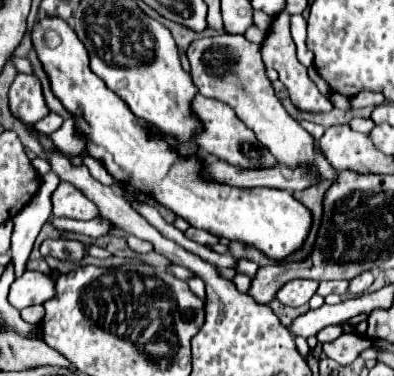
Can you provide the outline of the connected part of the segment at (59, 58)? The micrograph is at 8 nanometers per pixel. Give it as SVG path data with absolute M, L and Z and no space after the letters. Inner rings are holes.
M47 16L41 18L33 28L33 46L39 60L43 62L45 72L49 74L53 94L77 120L79 132L87 136L89 156L97 160L101 158L105 168L109 168L109 174L113 174L117 180L153 194L157 202L185 218L191 226L209 230L217 238L253 246L275 262L283 262L305 244L313 224L313 214L309 208L305 208L293 198L293 194L285 190L243 190L201 180L201 176L197 176L201 174L201 162L175 154L173 148L169 148L167 142L163 142L157 132L153 132L153 128L133 116L129 106L89 68L87 50L65 20ZM47 30L55 30L61 36L61 44L57 48L45 46Z

